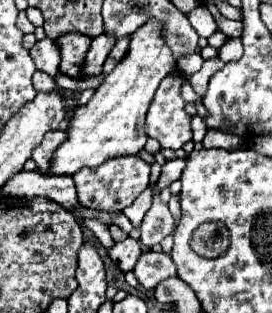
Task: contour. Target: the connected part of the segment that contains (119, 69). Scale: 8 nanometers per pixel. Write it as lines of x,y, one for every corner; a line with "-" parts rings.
149,21
131,35
127,59
123,59
83,107
77,107
67,127
67,141
51,159
53,175
73,175
83,167
97,167
113,157
137,155
145,147
145,115
159,83
171,73
175,59
163,43
159,21

